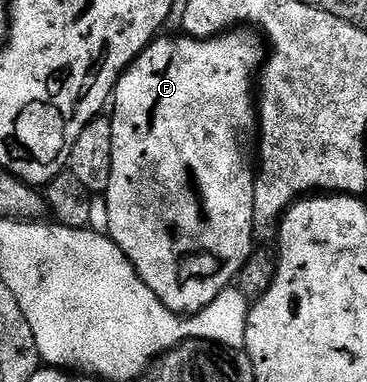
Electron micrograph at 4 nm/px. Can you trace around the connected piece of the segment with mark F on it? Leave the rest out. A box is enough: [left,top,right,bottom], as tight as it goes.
[104,30,268,316]

